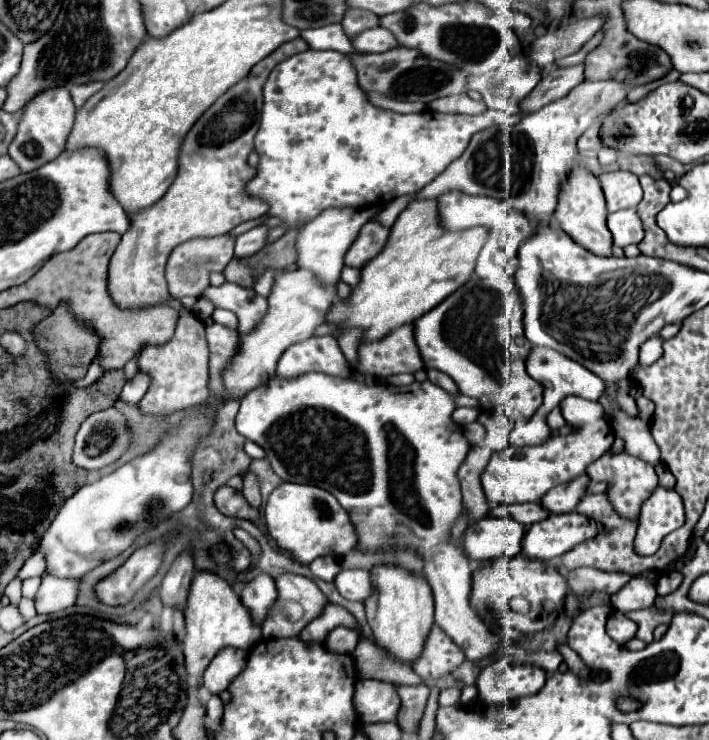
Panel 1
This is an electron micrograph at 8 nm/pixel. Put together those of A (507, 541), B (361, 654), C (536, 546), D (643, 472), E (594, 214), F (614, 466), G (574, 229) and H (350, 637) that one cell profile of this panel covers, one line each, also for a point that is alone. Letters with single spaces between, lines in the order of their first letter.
A
B
C
D F
E G
H

